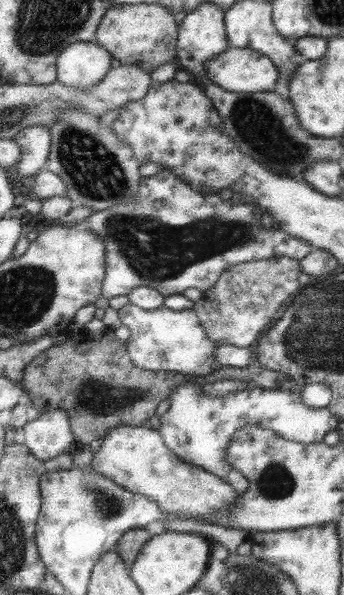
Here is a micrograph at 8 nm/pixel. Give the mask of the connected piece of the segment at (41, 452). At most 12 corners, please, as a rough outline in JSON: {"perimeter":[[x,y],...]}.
{"perimeter":[[63,409],[26,424],[24,446],[42,461],[78,448]]}

